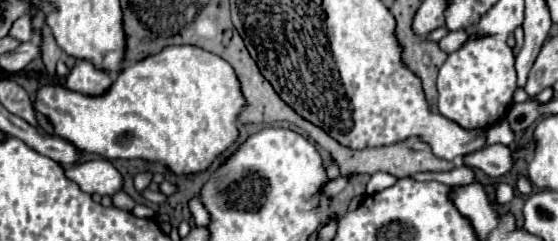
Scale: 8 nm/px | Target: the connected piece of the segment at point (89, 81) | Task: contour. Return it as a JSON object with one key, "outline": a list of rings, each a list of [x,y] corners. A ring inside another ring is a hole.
{"outline":[[[77,61],[77,65],[67,75],[65,87],[81,95],[103,95],[111,87],[111,75],[95,69],[89,61]]]}

